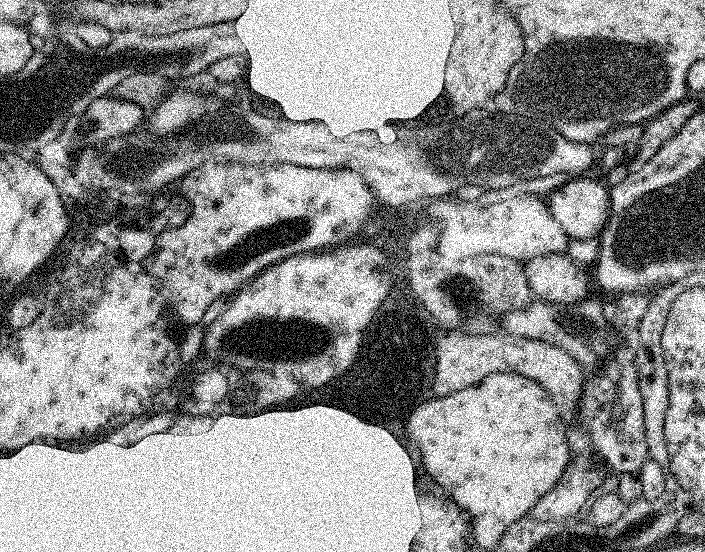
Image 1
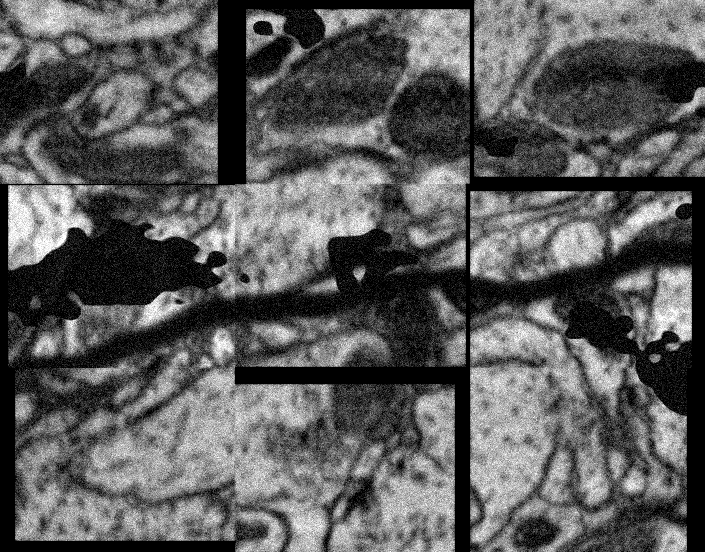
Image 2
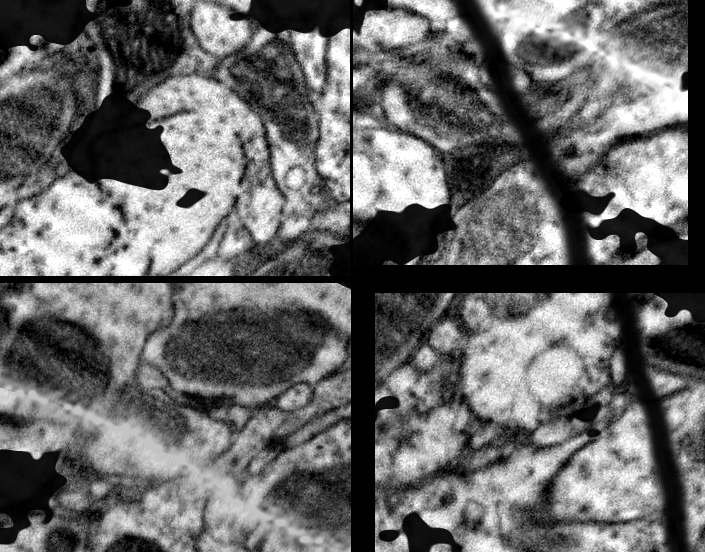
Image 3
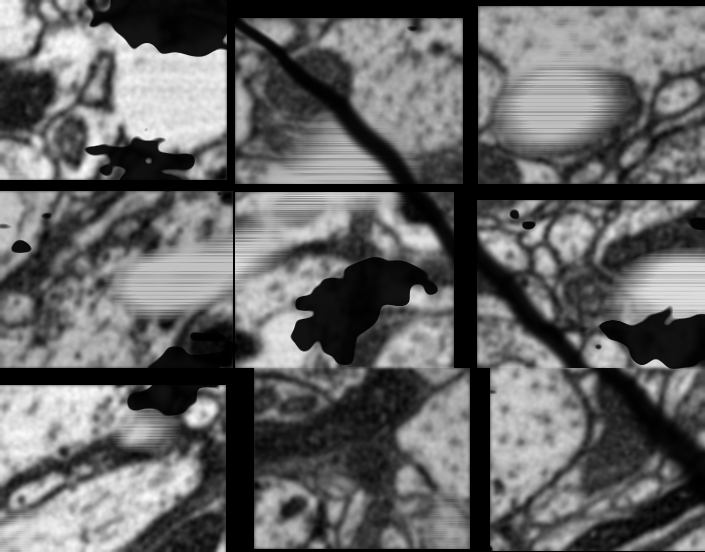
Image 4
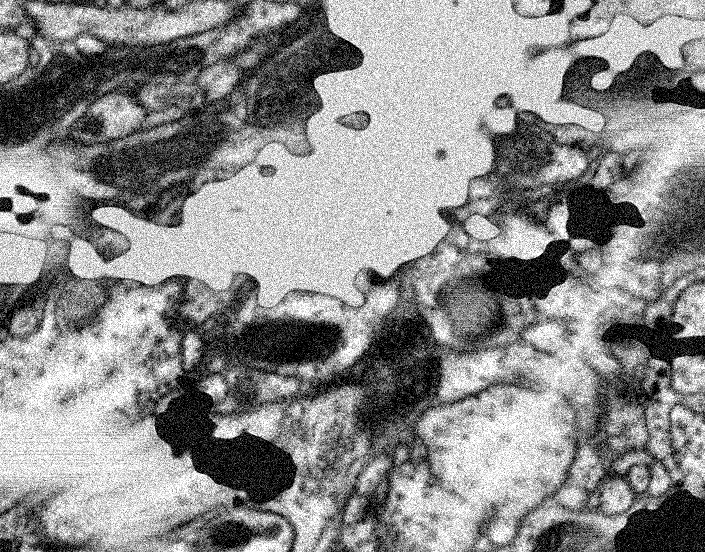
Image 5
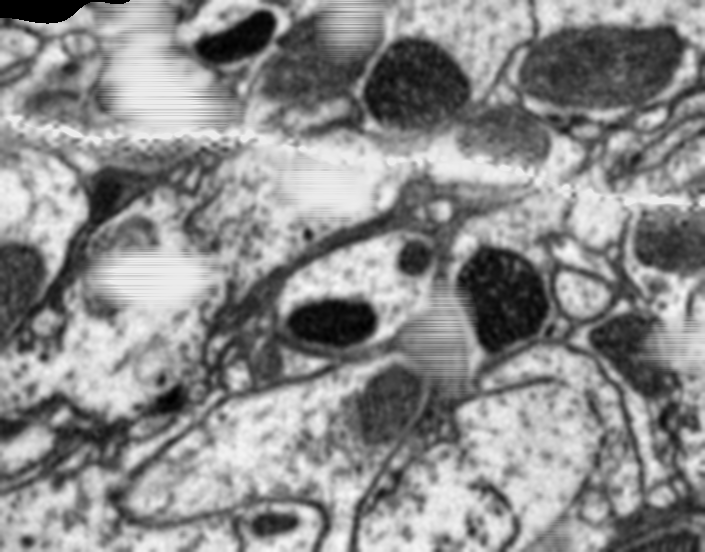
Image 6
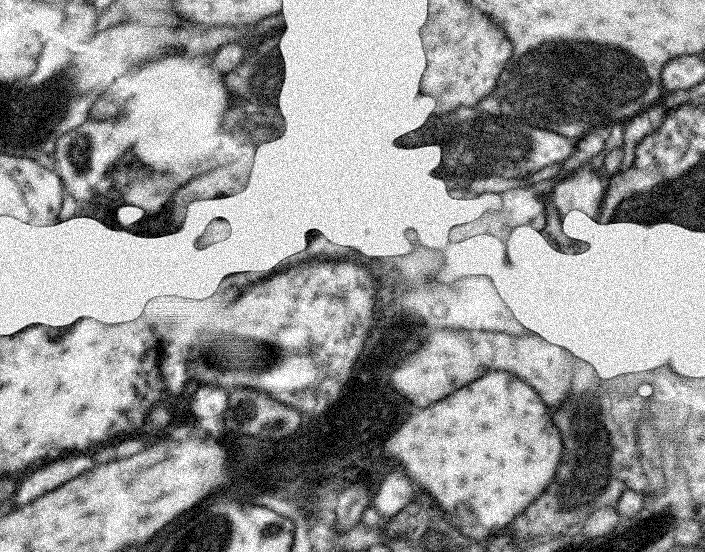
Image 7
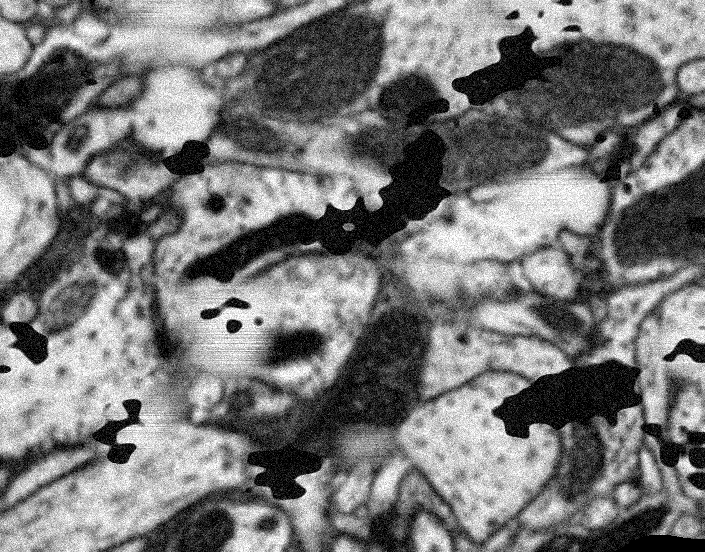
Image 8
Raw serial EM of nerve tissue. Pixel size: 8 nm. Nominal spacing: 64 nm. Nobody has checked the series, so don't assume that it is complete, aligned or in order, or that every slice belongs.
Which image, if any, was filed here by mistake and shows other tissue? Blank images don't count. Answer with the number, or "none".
none

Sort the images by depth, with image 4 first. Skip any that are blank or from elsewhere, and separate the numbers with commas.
4, 7, 8, 1, 5, 2, 6, 3

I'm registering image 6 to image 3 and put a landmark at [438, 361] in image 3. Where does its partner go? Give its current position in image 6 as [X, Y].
[43, 349]

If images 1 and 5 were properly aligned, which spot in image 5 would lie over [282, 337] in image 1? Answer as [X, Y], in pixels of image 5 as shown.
[278, 345]

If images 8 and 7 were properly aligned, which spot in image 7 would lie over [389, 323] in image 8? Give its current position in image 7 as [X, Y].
[397, 327]

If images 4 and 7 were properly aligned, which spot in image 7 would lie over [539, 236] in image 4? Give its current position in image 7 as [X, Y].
[546, 196]

